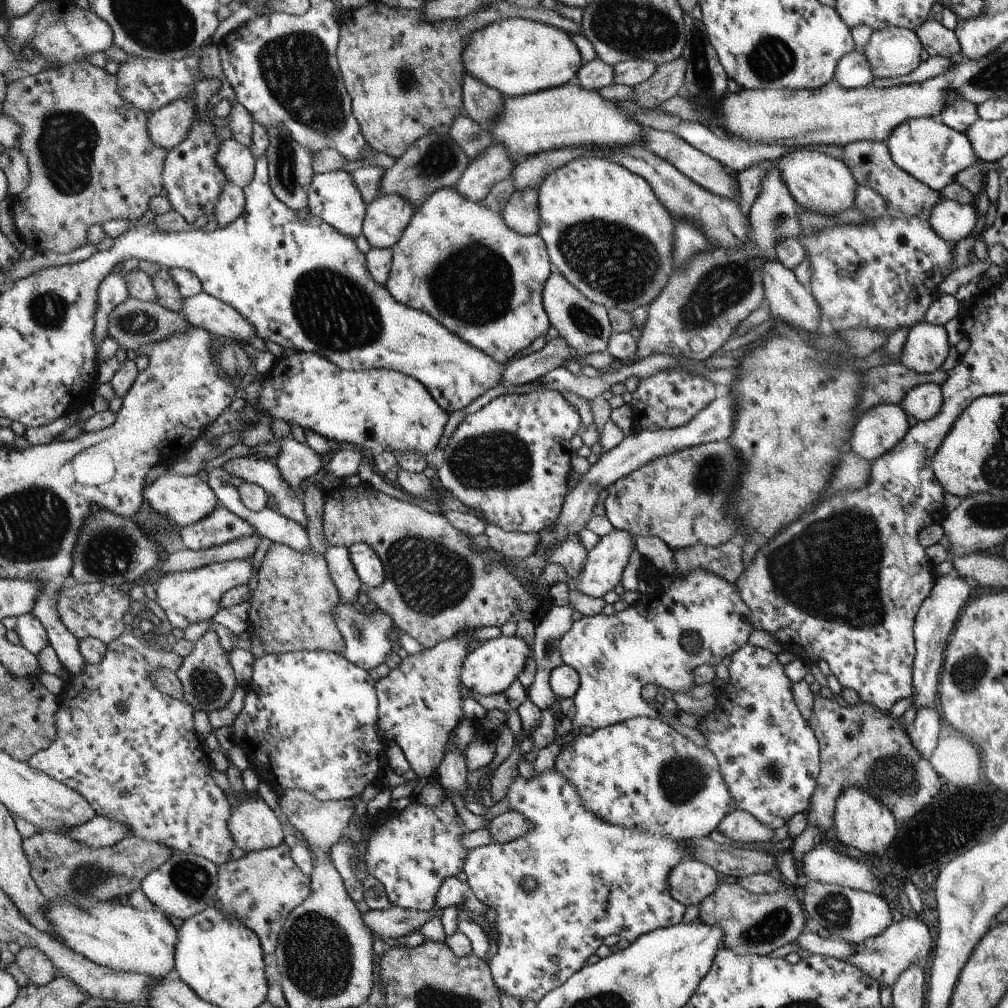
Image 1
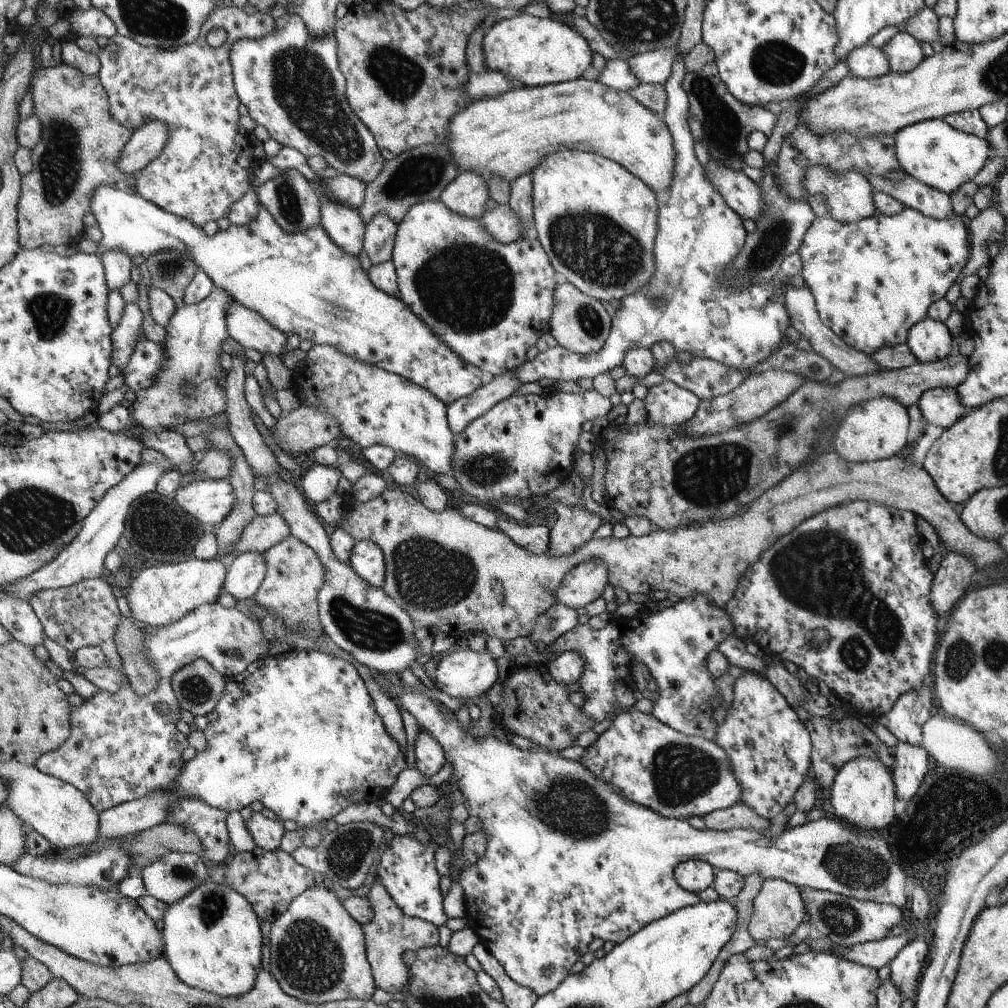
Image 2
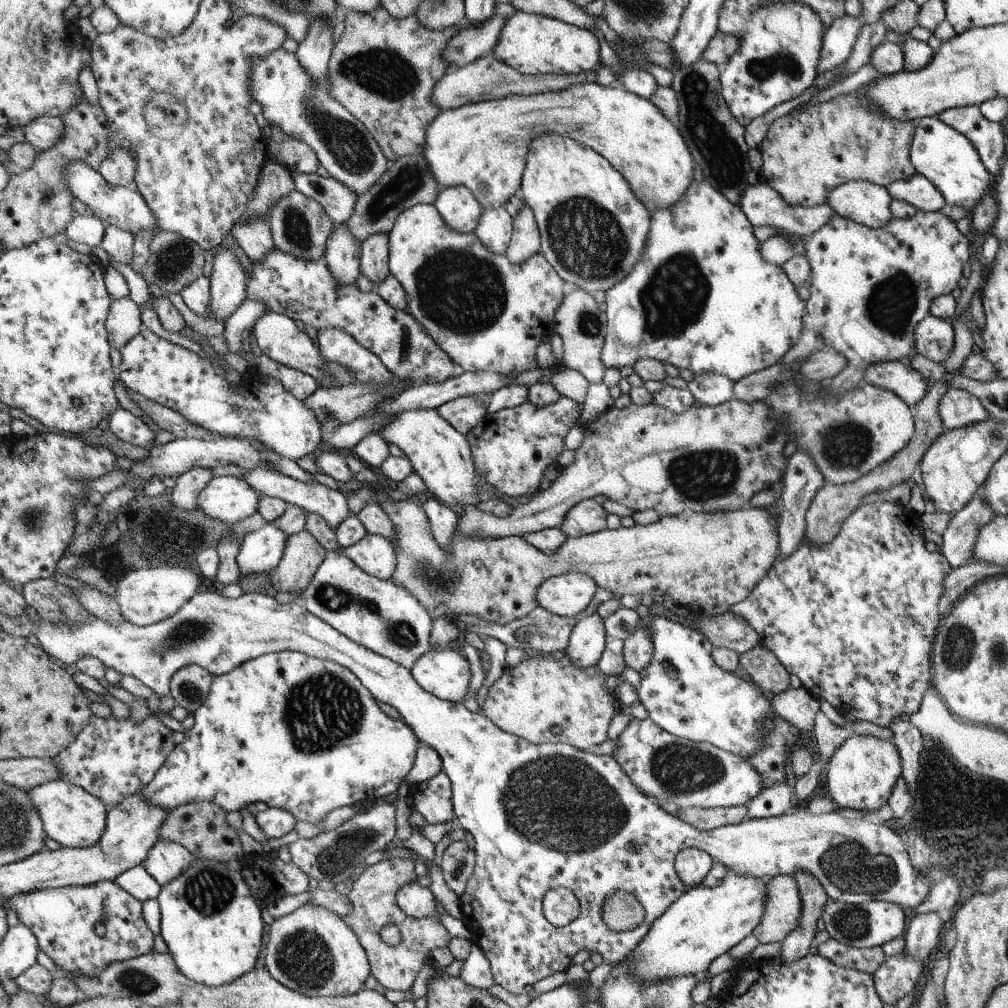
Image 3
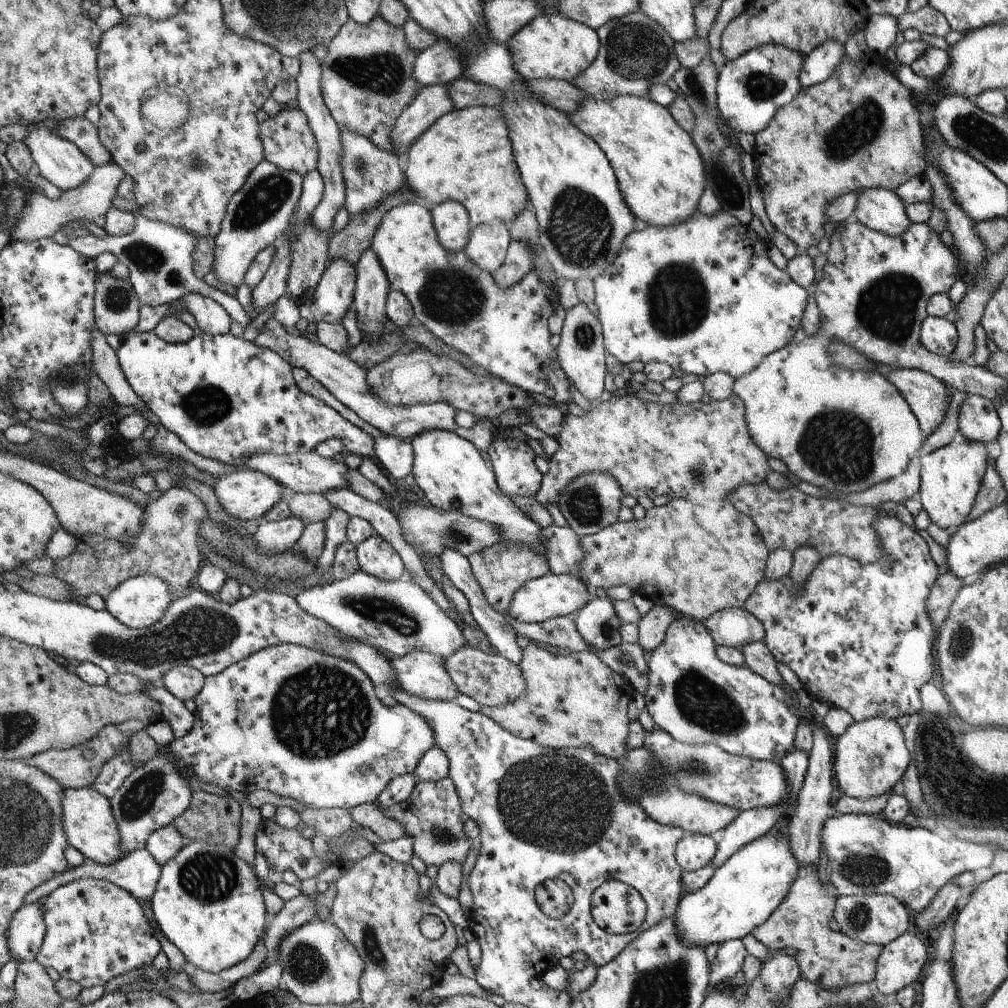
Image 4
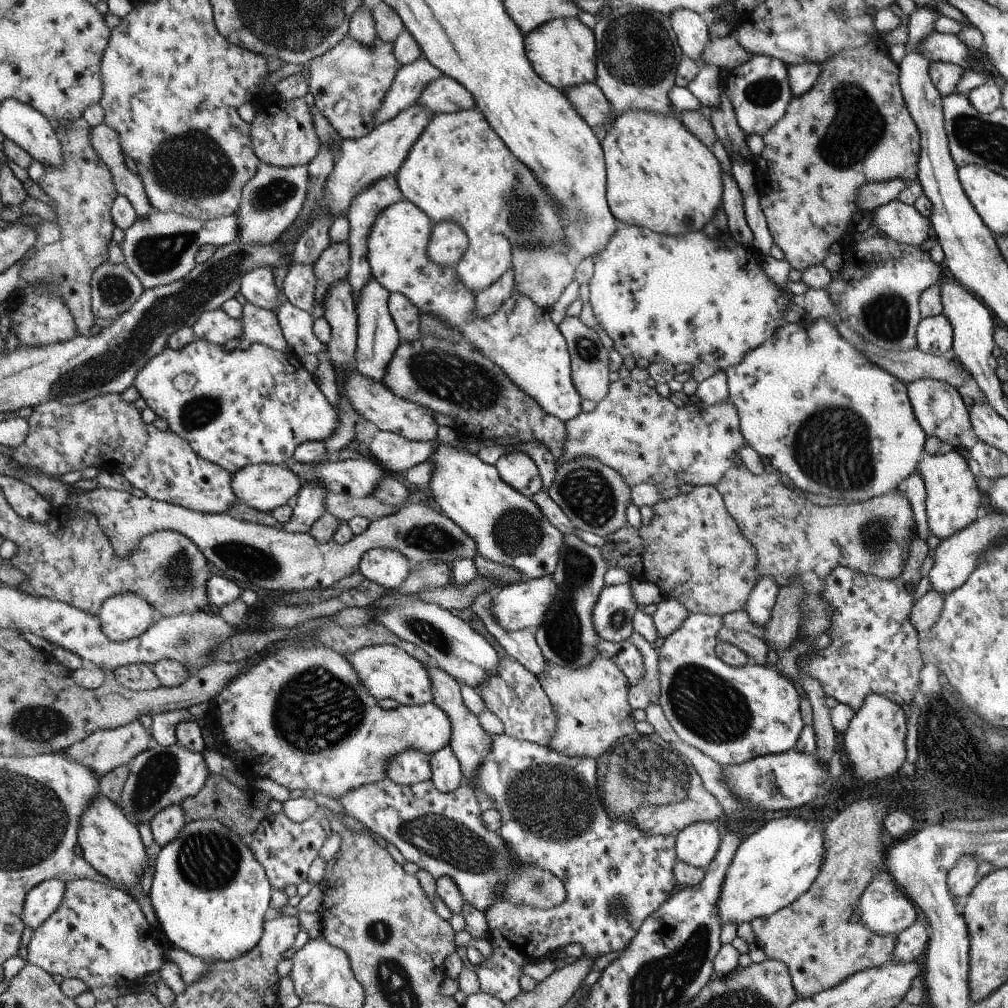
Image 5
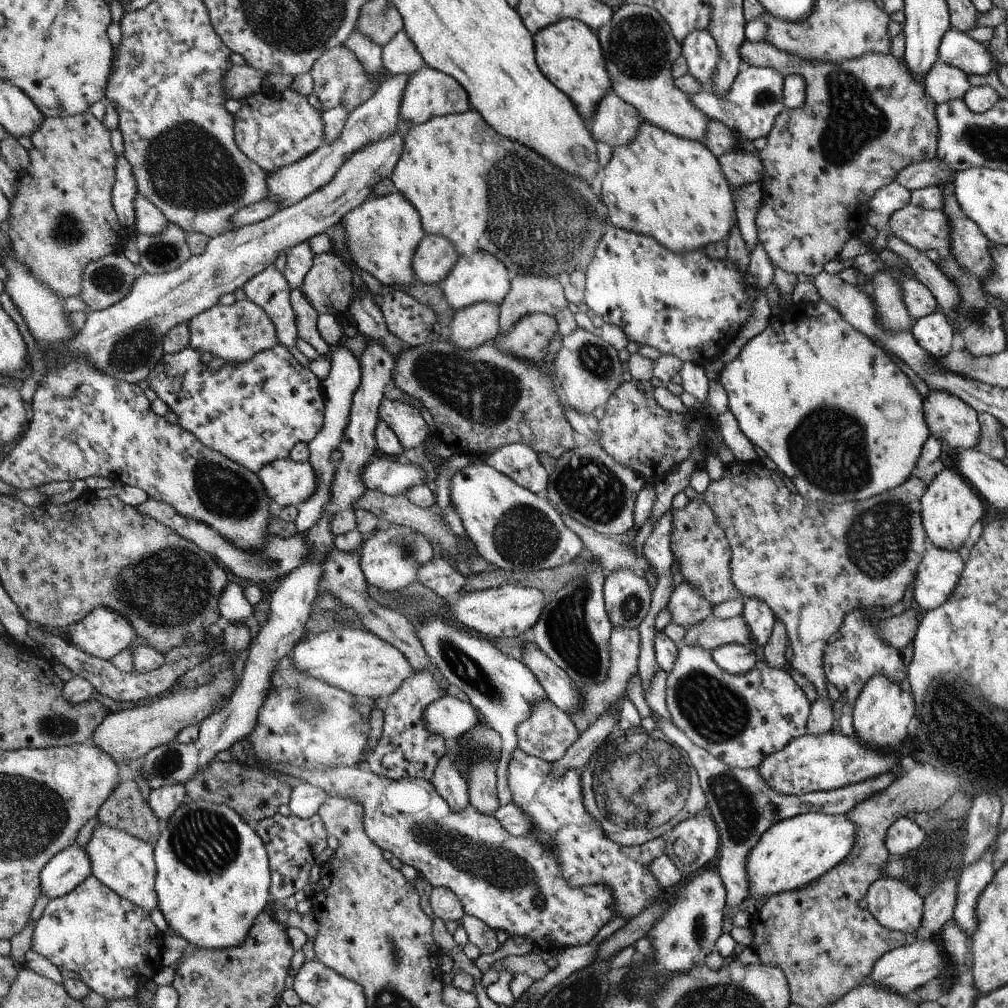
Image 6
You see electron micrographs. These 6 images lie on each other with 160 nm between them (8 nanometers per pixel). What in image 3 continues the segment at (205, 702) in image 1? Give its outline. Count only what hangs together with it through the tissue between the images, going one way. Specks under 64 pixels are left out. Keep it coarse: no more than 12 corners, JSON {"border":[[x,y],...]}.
{"border":[[188,665],[171,678],[170,695],[192,715],[214,675]]}

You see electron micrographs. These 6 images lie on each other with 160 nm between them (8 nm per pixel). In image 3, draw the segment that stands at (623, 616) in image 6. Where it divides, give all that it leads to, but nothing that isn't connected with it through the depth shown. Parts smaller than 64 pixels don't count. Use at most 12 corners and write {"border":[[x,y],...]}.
{"border":[[576,616],[564,652],[577,669],[596,667],[607,643],[603,618]]}

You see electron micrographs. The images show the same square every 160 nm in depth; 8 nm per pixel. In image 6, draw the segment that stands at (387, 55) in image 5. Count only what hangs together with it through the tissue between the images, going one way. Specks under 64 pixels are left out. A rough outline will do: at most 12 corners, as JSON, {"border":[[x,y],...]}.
{"border":[[355,51],[324,52],[309,73],[323,111],[350,111],[386,80]]}

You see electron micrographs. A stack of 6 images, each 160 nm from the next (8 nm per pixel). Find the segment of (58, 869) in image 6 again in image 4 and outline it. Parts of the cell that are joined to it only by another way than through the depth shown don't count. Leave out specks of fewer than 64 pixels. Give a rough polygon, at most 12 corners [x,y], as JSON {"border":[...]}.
{"border":[[41,902],[24,904],[11,921],[11,960],[36,961],[45,922]]}

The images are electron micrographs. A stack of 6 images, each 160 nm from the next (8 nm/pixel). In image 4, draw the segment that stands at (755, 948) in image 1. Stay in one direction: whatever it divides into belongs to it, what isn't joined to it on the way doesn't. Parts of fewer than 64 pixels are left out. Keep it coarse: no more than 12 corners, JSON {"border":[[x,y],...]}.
{"border":[[800,868],[751,933],[822,988],[872,982],[884,946],[831,930],[838,894]]}

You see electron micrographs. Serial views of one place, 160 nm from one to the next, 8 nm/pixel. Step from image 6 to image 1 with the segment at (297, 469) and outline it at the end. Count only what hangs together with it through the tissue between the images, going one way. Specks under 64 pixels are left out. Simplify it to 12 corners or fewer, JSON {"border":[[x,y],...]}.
{"border":[[167,473],[143,492],[179,528],[220,506],[196,475]]}

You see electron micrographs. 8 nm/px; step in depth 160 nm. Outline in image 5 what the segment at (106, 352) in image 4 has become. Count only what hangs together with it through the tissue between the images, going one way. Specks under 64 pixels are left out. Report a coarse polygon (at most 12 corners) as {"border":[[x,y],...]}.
{"border":[[82,117],[60,169],[38,184],[61,239],[23,260],[26,283],[56,283],[91,337],[91,281],[107,261],[114,176]]}

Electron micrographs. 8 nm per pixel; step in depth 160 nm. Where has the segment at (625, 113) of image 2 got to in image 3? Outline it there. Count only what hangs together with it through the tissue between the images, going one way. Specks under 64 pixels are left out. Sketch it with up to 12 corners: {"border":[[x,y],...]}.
{"border":[[584,81],[445,110],[423,155],[484,212],[520,193],[531,142],[599,151],[650,212],[694,182],[676,123]]}

